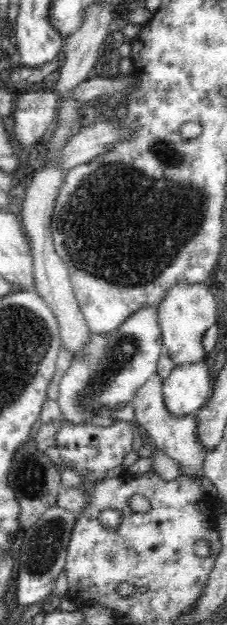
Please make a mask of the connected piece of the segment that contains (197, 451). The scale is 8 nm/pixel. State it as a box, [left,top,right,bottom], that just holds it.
[132,373,210,484]

